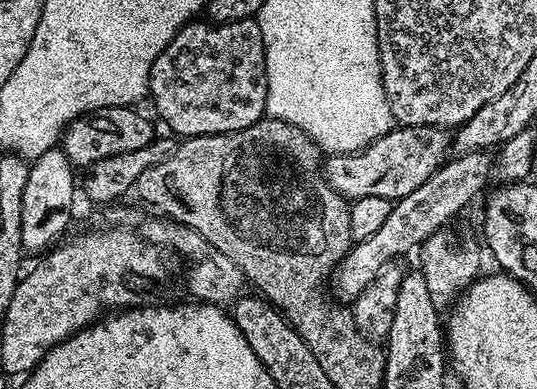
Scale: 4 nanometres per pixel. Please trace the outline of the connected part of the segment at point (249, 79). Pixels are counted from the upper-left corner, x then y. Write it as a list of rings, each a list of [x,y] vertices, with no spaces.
[[[242,18],[239,22],[225,22],[214,25],[204,32],[196,42],[184,48],[182,41],[171,43],[172,58],[161,56],[151,66],[149,92],[180,108],[193,108],[204,114],[208,125],[215,130],[243,132],[248,126],[255,125],[267,114],[267,56],[263,48],[263,33],[255,18]]]

